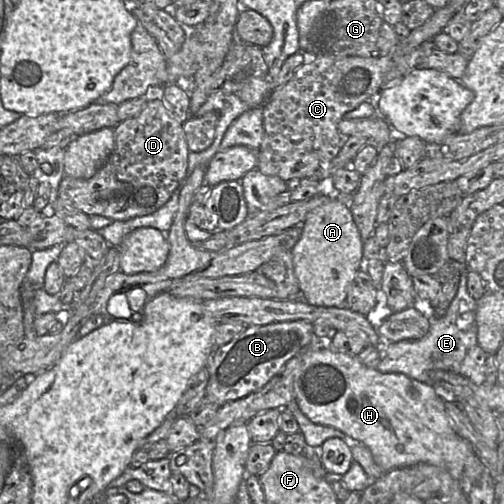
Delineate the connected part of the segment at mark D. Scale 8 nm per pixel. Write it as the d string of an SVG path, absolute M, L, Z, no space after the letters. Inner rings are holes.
M151 93L151 100L137 116L115 127L115 148L105 164L89 179L64 176L58 188L57 199L87 215L101 215L114 220L128 220L154 213L170 199L186 177L190 150L183 124L165 100Z

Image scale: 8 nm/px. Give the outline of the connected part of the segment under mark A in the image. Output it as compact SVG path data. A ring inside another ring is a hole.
M331 200L309 212L301 228L301 236L292 249L301 297L314 306L343 307L348 288L365 262L363 241L350 209L342 201Z

